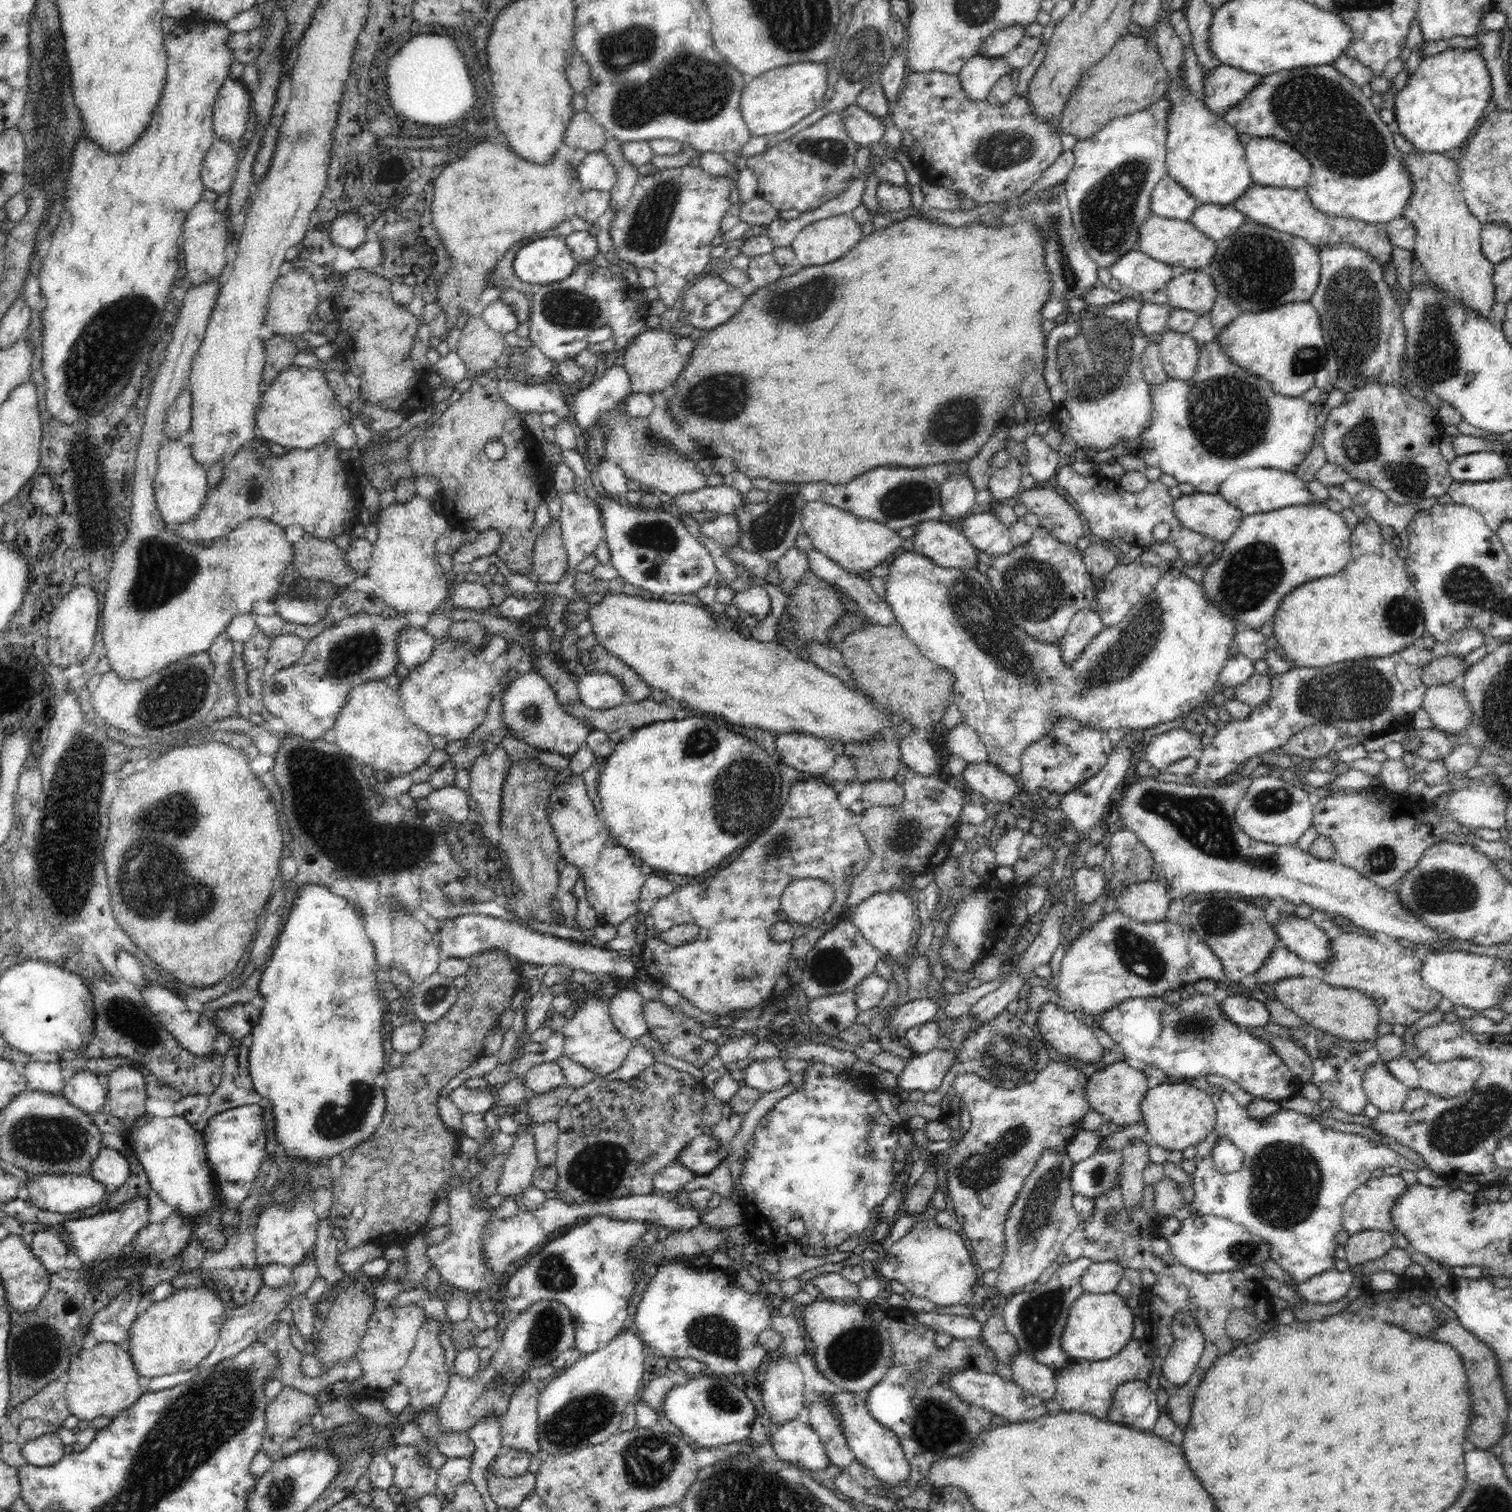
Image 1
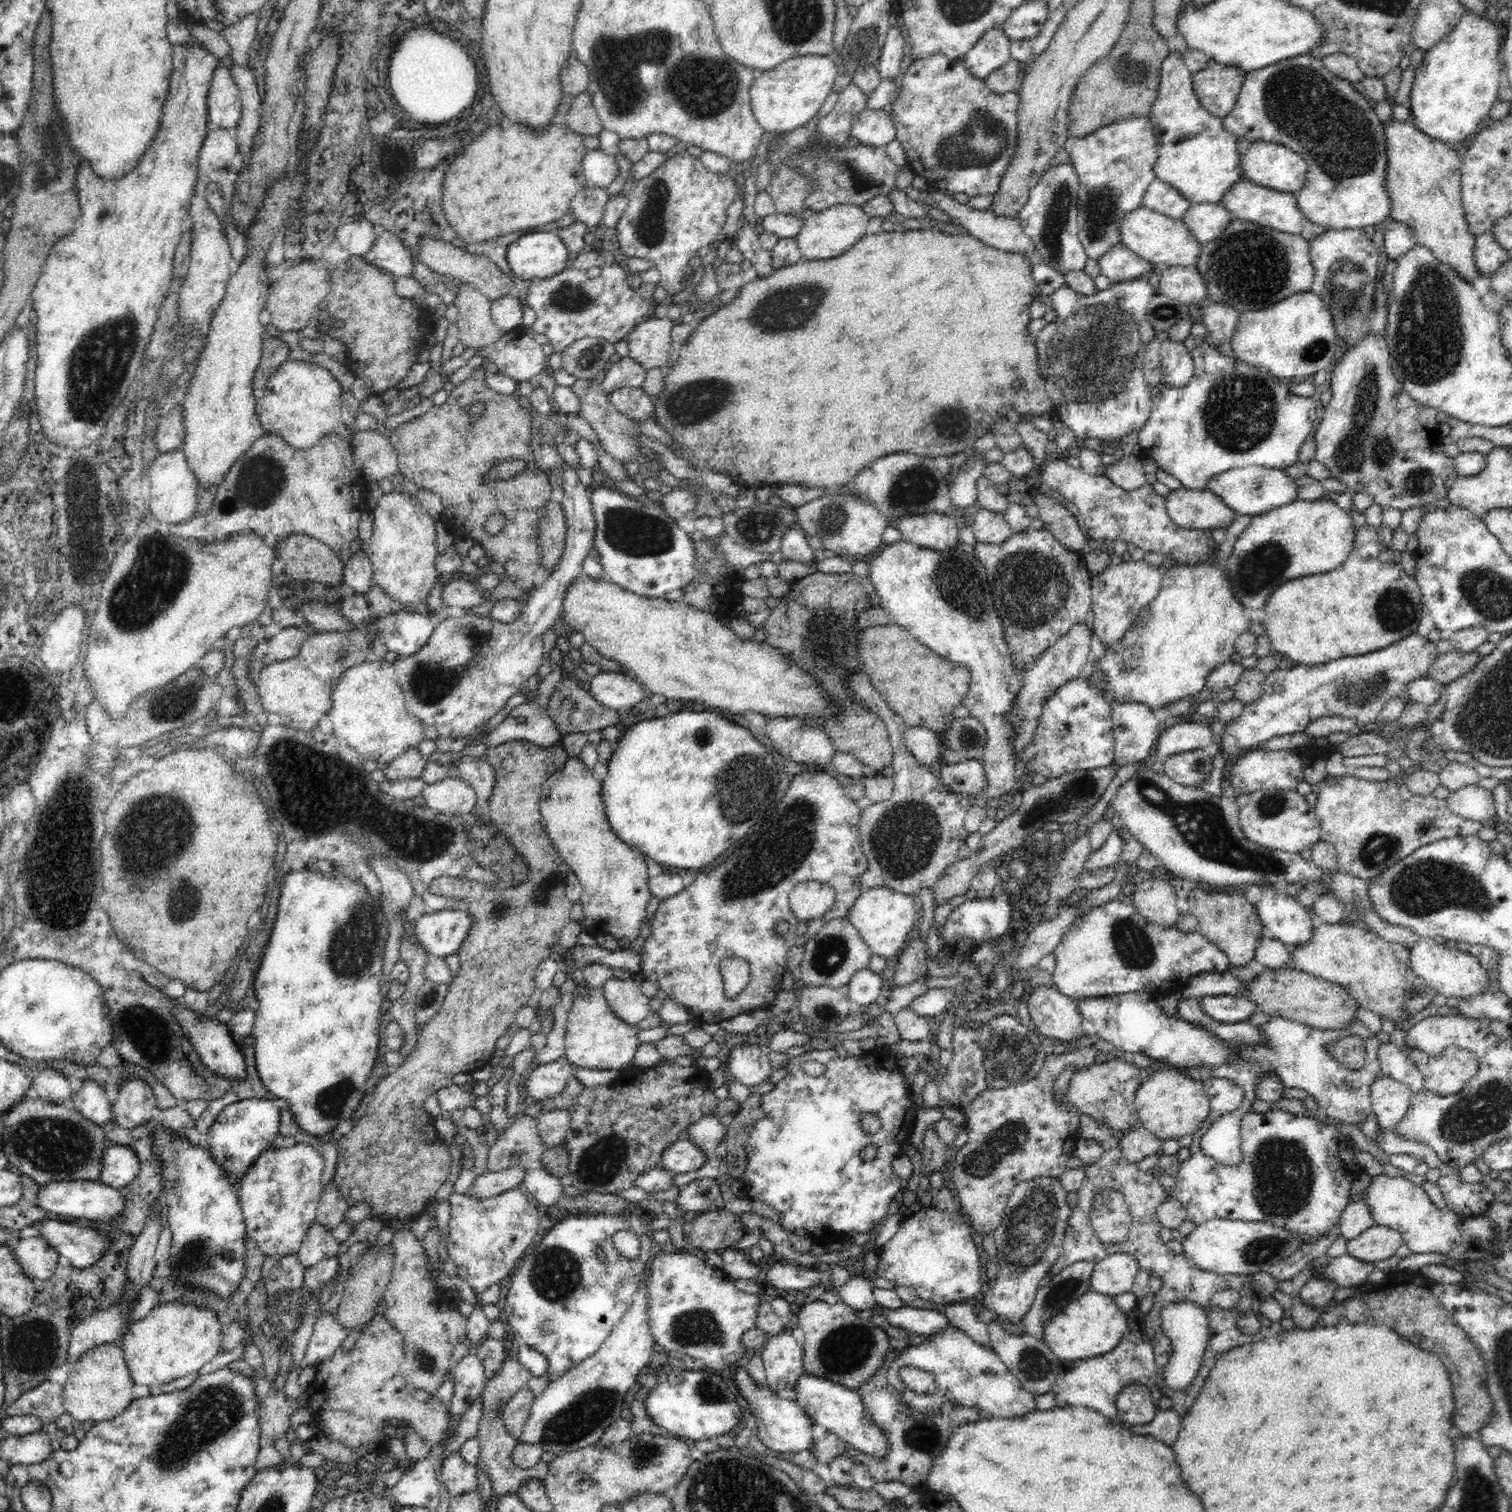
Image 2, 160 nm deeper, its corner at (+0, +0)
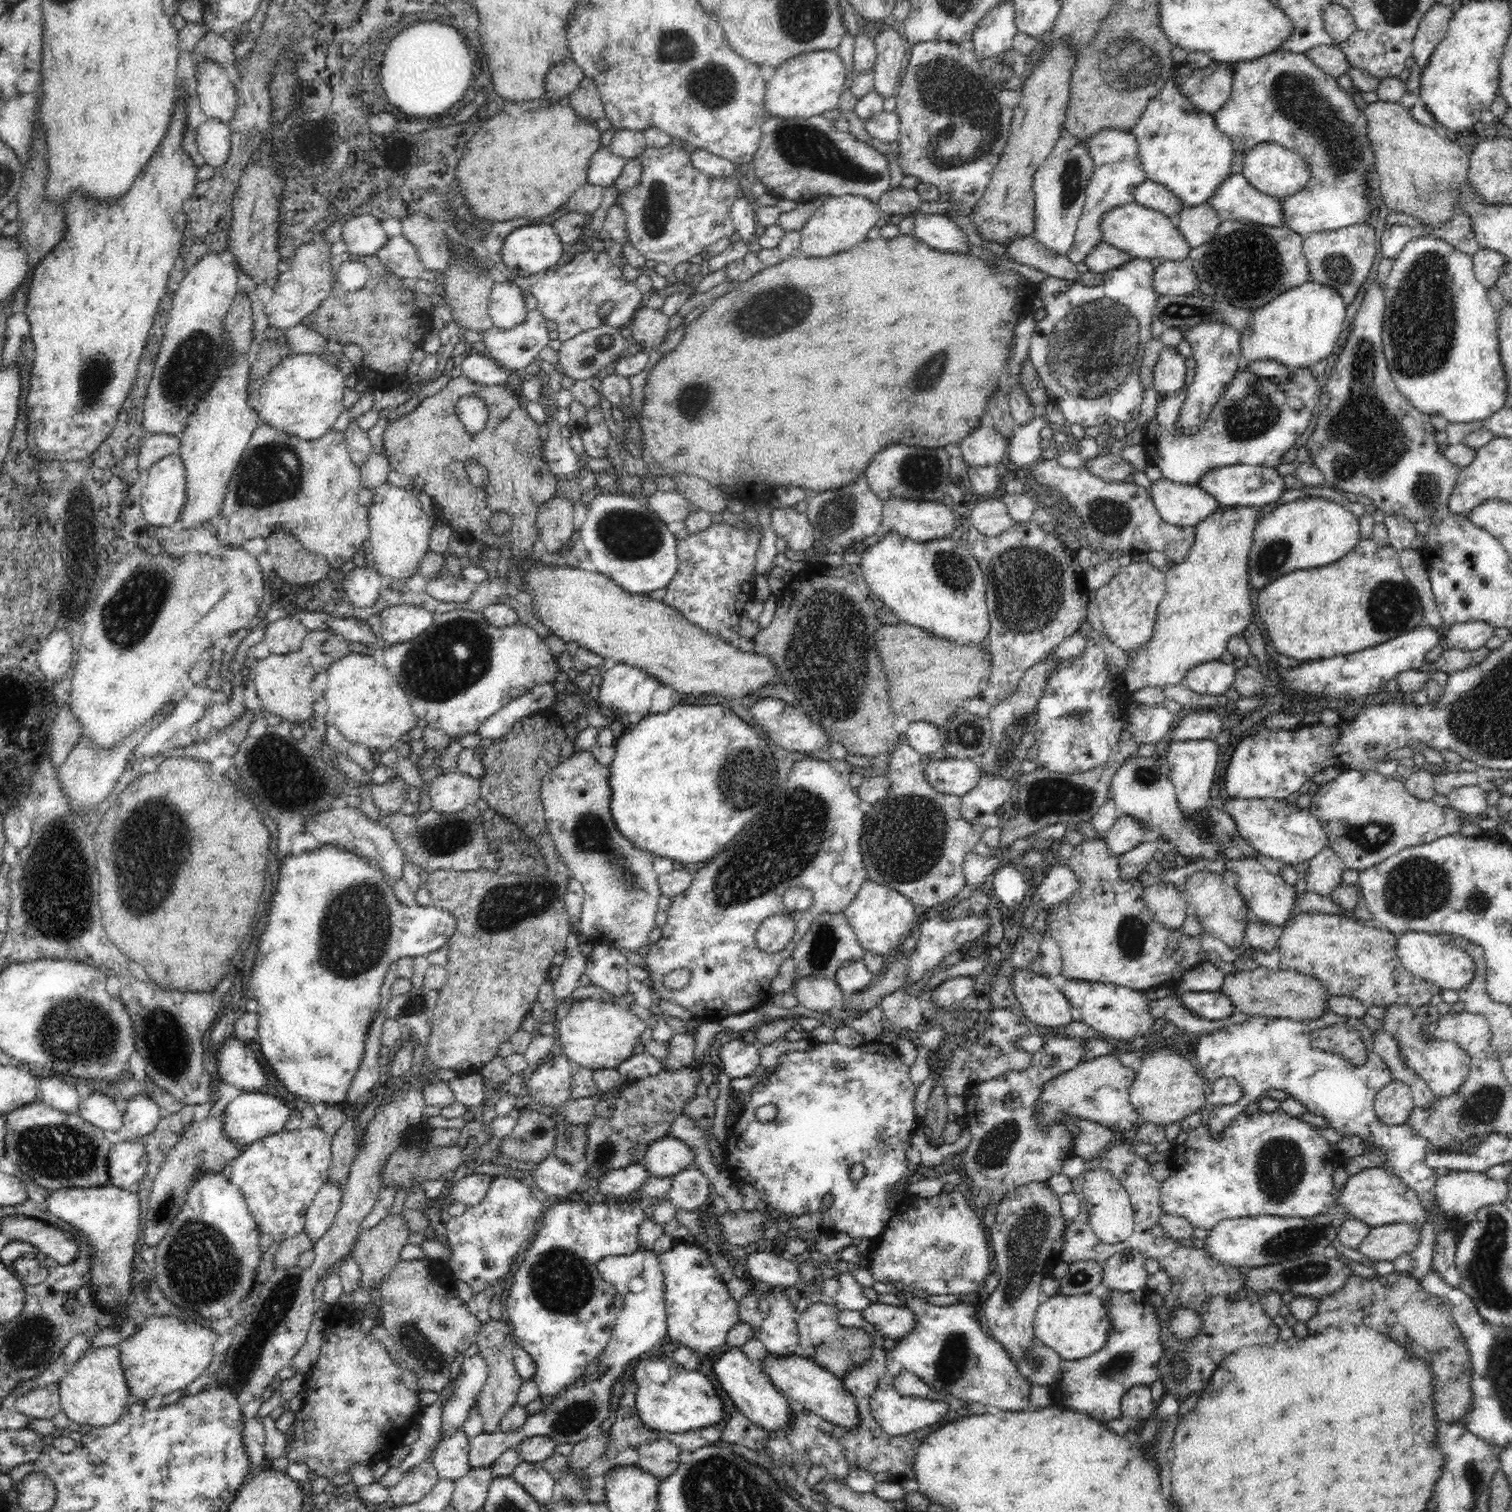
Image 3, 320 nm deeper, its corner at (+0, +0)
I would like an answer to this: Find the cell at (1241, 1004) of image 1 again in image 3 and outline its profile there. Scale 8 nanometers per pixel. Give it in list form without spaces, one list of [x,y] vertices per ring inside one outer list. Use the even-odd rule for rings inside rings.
[[[1182,992],[1180,1003],[1194,1016],[1206,1020],[1228,1019],[1235,1008],[1228,997],[1216,992]]]

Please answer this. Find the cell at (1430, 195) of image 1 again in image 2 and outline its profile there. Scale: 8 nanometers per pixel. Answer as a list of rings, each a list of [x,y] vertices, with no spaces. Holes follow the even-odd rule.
[[[1393,118],[1383,124],[1387,169],[1385,187],[1390,199],[1391,216],[1415,232],[1416,243],[1424,245],[1442,263],[1472,284],[1480,276],[1474,266],[1476,236],[1468,232],[1461,201],[1462,159],[1447,144],[1424,135],[1414,123]]]

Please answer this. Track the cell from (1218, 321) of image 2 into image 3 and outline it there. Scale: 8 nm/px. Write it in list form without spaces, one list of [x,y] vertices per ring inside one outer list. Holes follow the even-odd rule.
[[[1202,322],[1183,332],[1183,338],[1189,342],[1192,357],[1196,361],[1193,381],[1186,385],[1187,393],[1175,422],[1177,434],[1194,434],[1208,420],[1212,408],[1216,406],[1220,392],[1234,378],[1236,370],[1243,366],[1243,354],[1240,348],[1240,332],[1225,322]]]

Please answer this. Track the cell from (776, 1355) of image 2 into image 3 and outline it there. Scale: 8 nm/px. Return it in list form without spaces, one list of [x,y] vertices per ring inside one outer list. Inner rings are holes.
[[[759,1287],[761,1295],[767,1297],[769,1312],[758,1328],[758,1338],[766,1347],[768,1355],[790,1356],[795,1354],[799,1344],[796,1306],[792,1305],[788,1294],[778,1287]]]

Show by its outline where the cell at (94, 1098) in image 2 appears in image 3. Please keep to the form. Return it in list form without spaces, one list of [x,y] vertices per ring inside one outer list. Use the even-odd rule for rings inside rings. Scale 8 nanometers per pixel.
[[[90,1094],[89,1098],[80,1101],[79,1114],[88,1122],[91,1122],[94,1126],[101,1128],[102,1130],[108,1130],[112,1133],[116,1133],[123,1125],[123,1114],[118,1111],[115,1100],[105,1094]]]

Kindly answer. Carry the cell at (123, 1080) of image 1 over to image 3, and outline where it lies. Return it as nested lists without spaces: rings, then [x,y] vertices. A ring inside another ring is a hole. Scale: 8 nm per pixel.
[[[138,1094],[128,1100],[128,1108],[123,1114],[123,1124],[136,1136],[142,1137],[150,1134],[158,1120],[160,1108],[150,1098]]]

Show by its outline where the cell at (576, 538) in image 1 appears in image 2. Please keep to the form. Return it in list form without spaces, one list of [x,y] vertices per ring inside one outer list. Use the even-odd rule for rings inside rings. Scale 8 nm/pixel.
[[[568,463],[563,466],[563,495],[559,498],[566,516],[566,541],[562,559],[553,568],[548,579],[538,588],[532,588],[525,595],[520,617],[512,623],[504,623],[471,614],[466,610],[464,616],[450,616],[436,623],[426,644],[410,656],[400,655],[391,665],[390,672],[404,693],[406,708],[414,715],[424,728],[434,727],[440,737],[454,739],[474,735],[484,728],[492,716],[496,716],[504,704],[512,696],[523,693],[532,674],[538,673],[538,668],[544,660],[544,642],[542,634],[553,629],[556,619],[561,614],[562,603],[569,584],[582,574],[581,566],[594,548],[596,520],[587,488],[579,481],[578,469]]]

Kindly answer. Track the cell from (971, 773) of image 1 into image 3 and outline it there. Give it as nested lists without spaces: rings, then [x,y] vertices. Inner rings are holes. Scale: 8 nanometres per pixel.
[[[932,760],[925,764],[924,774],[936,791],[943,795],[963,797],[979,781],[980,768],[972,760]]]

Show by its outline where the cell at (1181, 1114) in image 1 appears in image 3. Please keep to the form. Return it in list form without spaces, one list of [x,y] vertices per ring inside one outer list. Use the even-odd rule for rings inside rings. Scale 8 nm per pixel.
[[[1161,1044],[1146,1051],[1141,1060],[1141,1068],[1135,1074],[1129,1090],[1129,1100],[1134,1109],[1147,1122],[1168,1126],[1181,1122],[1187,1116],[1200,1112],[1206,1102],[1206,1080],[1198,1072],[1198,1067],[1178,1050],[1162,1048]]]

